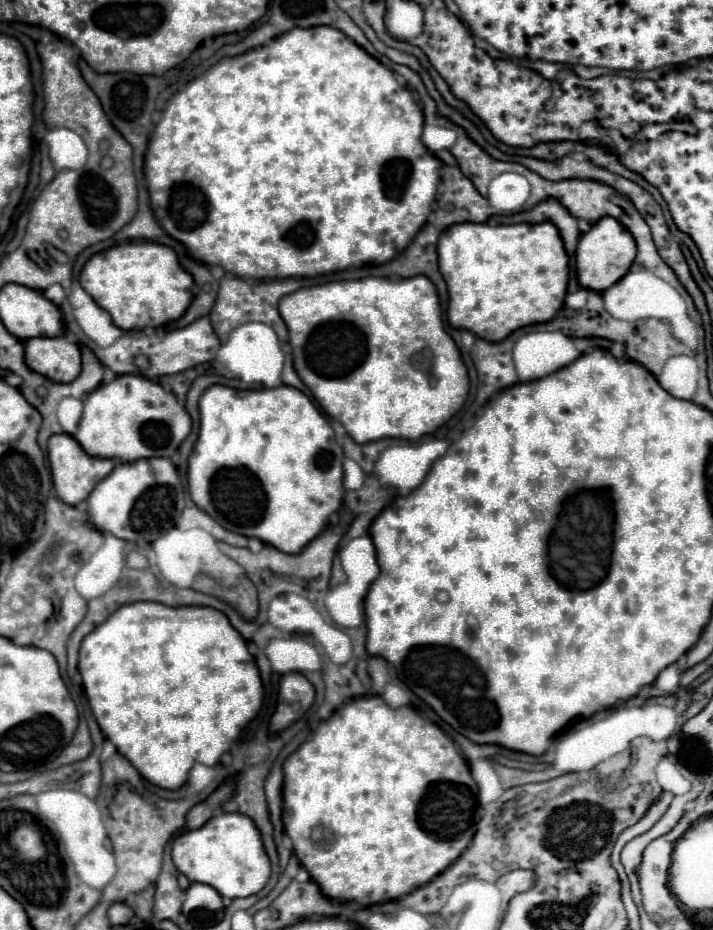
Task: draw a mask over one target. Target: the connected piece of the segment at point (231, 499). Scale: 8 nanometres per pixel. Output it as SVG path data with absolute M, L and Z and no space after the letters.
M209 386L209 390L205 390L205 394L201 396L199 402L199 414L201 414L201 430L199 430L199 438L195 442L195 448L189 456L189 492L193 502L203 508L213 520L217 520L223 528L243 534L243 536L253 536L259 538L271 546L275 546L281 552L287 554L297 554L301 552L327 524L329 516L333 512L337 512L337 508L341 506L341 498L343 498L343 450L341 446L335 442L335 432L331 428L331 424L327 422L327 418L315 408L315 404L297 388L293 386L277 386L277 388L261 388L261 390L233 390L229 386Z

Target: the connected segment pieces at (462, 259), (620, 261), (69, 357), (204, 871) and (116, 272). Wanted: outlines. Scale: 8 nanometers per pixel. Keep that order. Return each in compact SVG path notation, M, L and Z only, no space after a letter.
M461 222L441 232L437 254L439 270L449 288L447 320L453 328L467 328L485 340L501 342L517 328L553 320L555 312L565 302L569 282L569 256L565 252L557 226L551 222L507 226Z
M605 216L601 220L597 220L591 226L591 230L581 236L581 240L577 244L575 266L577 266L579 284L583 288L603 292L629 272L635 256L637 256L637 246L633 242L633 236L629 234L629 230L625 230L625 226L621 226L621 222L617 222L615 218Z
M37 336L25 342L25 362L31 370L55 382L71 382L81 372L81 350L69 336Z
M217 814L209 818L201 828L185 832L173 840L173 864L189 882L201 882L213 886L225 898L243 898L257 894L271 876L271 862L263 848L261 834L245 814Z
M149 240L117 244L95 254L83 266L79 282L93 296L93 300L111 314L113 322L125 330L141 330L147 326L157 328L157 326L163 326L165 322L177 320L189 308L193 298L193 276L181 268L175 250L165 244L157 244Z

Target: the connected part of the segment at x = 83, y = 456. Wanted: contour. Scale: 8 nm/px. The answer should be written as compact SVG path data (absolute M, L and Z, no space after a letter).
M53 434L49 438L49 464L51 464L51 476L53 476L53 486L55 486L57 496L65 504L77 506L79 502L87 500L91 490L113 470L115 460L89 456L73 436L69 436L69 434Z

